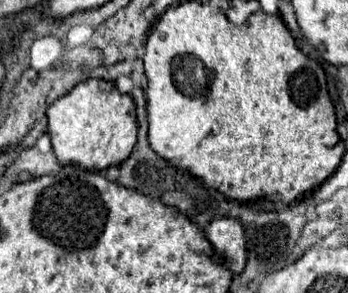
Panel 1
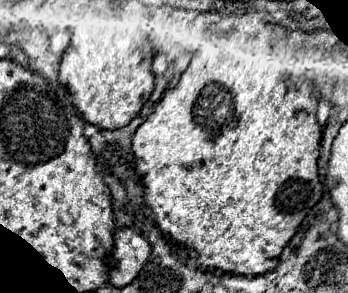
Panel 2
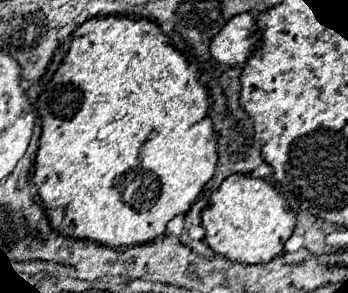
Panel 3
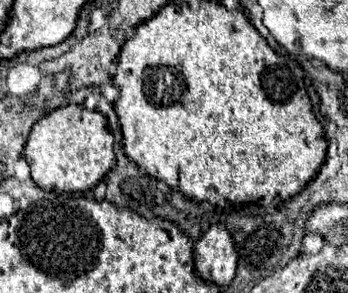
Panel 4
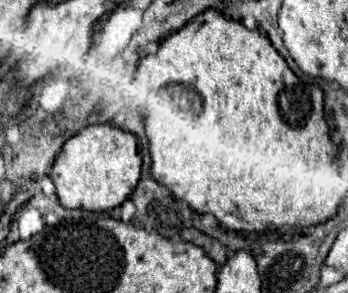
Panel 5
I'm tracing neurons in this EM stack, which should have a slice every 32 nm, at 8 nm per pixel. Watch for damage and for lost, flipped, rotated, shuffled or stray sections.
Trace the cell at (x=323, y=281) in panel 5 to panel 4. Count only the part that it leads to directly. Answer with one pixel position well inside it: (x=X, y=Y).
(x=313, y=245)

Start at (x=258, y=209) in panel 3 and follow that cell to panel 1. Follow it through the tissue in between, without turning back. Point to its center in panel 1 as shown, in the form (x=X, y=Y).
(x=95, y=128)

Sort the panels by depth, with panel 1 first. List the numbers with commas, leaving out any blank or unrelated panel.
1, 2, 3, 4, 5

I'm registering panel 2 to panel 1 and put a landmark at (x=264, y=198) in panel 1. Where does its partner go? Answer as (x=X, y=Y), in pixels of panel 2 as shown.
(x=184, y=248)

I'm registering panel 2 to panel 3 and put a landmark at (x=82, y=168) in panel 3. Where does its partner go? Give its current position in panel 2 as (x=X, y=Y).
(x=271, y=126)

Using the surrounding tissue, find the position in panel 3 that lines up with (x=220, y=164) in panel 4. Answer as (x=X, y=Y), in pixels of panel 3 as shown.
(x=164, y=95)

